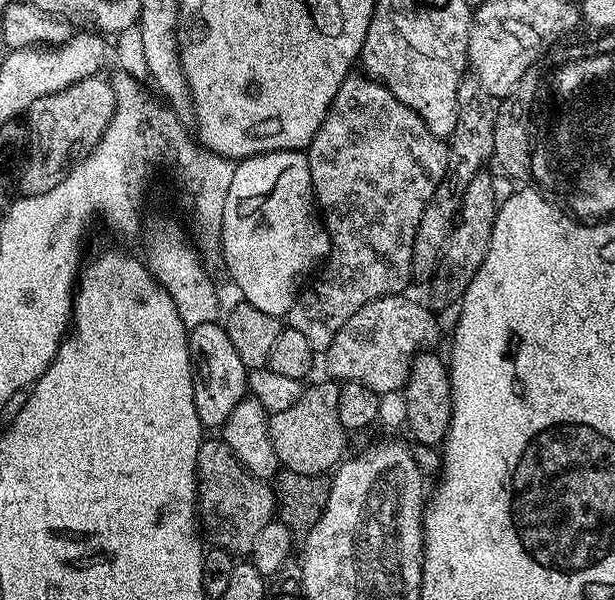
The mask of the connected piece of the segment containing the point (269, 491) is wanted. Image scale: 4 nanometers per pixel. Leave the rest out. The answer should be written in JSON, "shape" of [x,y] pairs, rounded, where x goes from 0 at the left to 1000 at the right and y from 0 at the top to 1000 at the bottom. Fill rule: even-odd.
{"shape":[[[335,728],[324,747],[320,835],[332,895],[341,897],[351,915],[371,917],[380,927],[405,927],[416,893],[447,863],[446,812],[433,798],[405,790],[358,728]]]}

